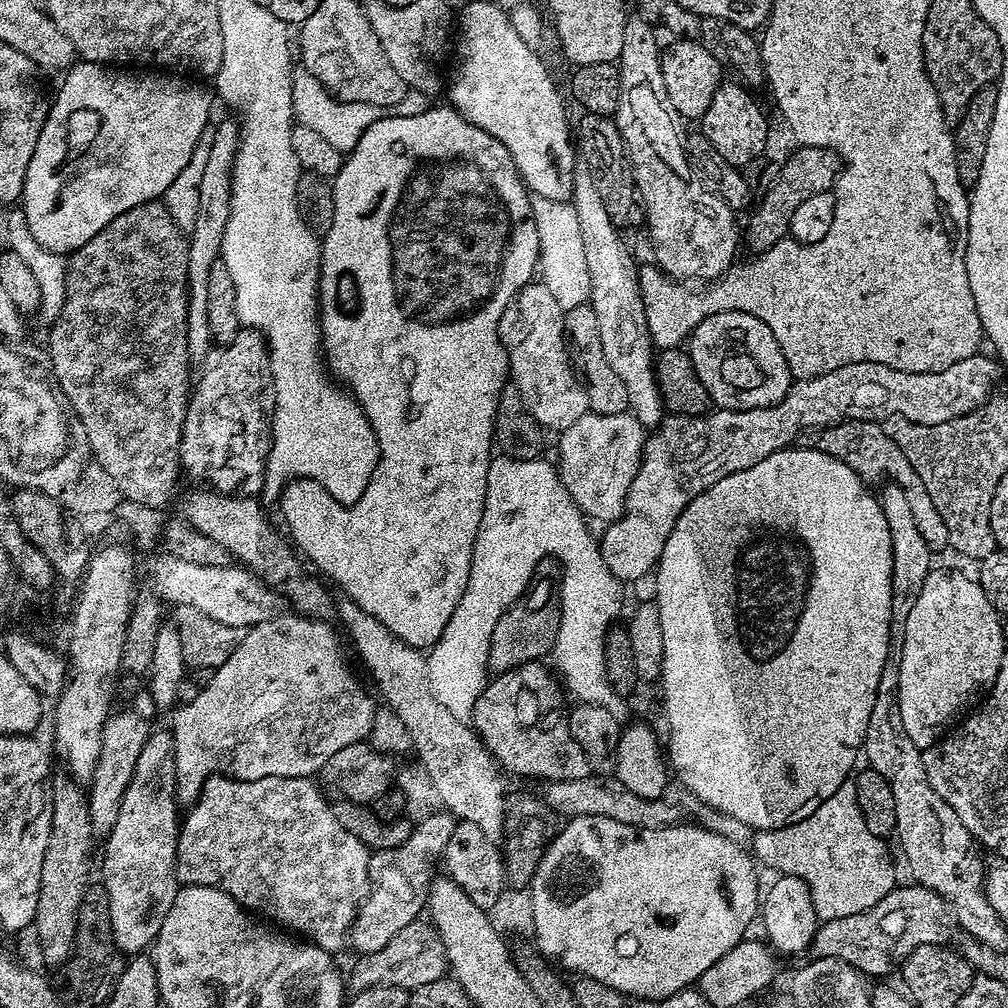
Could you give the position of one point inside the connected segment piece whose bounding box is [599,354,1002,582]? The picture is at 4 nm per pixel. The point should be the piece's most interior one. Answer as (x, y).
(687, 454)

